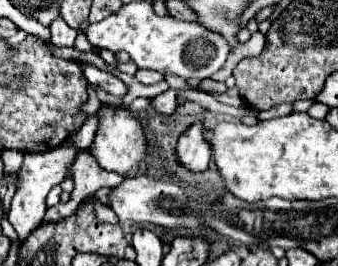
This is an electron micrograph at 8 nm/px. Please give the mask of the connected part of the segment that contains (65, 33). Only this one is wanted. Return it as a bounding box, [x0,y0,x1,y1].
[50,18,78,46]

